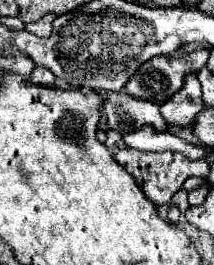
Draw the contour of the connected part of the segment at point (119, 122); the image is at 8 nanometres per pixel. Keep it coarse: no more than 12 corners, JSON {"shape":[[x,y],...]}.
{"shape":[[108,92],[108,126],[128,134],[168,130],[158,104]]}

